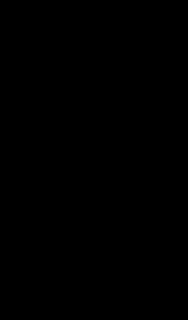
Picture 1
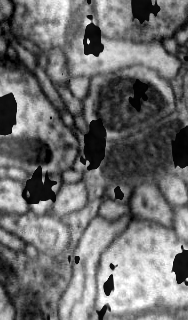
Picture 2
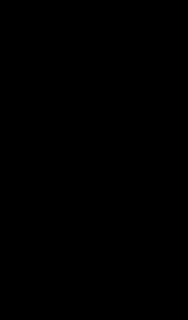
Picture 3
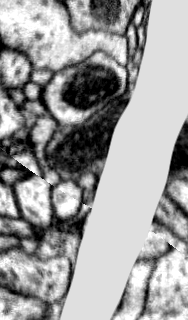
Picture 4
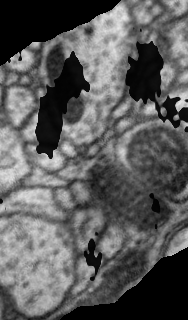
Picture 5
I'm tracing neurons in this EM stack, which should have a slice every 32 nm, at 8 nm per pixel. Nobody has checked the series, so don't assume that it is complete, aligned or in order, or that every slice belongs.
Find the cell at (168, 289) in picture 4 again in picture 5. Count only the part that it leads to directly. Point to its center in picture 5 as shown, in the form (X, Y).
(33, 261)

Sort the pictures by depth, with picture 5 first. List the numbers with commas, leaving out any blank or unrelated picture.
5, 2, 4

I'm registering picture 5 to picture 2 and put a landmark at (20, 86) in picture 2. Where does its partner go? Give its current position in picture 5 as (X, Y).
(120, 59)

